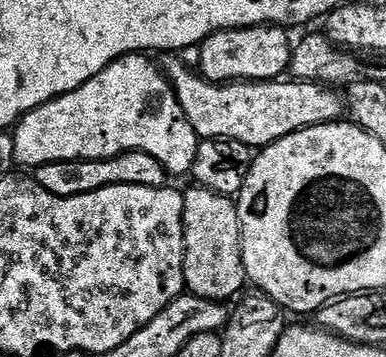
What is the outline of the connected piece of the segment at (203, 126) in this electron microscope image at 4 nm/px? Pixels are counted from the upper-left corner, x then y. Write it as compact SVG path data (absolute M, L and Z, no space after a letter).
M170 55L164 64L164 72L166 77L170 80L170 85L174 89L174 94L178 96L178 102L180 107L184 111L184 115L188 119L188 123L192 123L192 127L198 133L199 138L205 139L207 137L215 137L216 139L236 139L240 143L249 145L251 147L265 147L276 143L280 139L284 139L284 135L292 135L296 131L301 129L307 129L308 127L316 127L317 125L332 125L335 121L341 121L344 117L344 97L341 92L335 91L333 88L325 85L318 85L315 81L296 81L293 79L275 79L272 81L239 81L237 83L219 83L217 81L208 81L202 76L201 72L190 69L181 62L178 55Z

